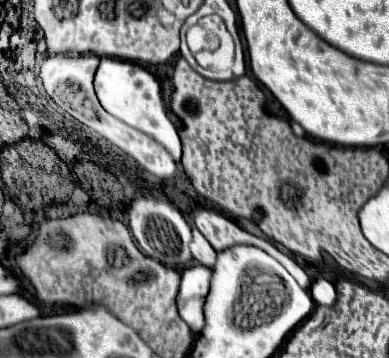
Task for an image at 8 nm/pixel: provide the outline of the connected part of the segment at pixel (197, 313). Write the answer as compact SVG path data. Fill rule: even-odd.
M190 266L182 272L180 288L176 296L180 318L190 318L190 326L194 326L194 332L198 334L204 326L204 314L202 304L208 294L208 282L210 282L210 270L206 266Z

